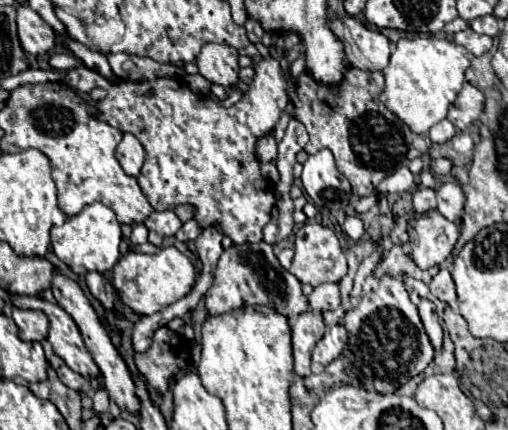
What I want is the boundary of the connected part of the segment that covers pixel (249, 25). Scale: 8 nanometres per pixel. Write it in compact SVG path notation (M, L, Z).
M251 19L245 23L245 31L247 31L247 37L249 37L251 43L259 43L261 37L263 37L263 33L265 33L263 27L257 21L251 21Z

